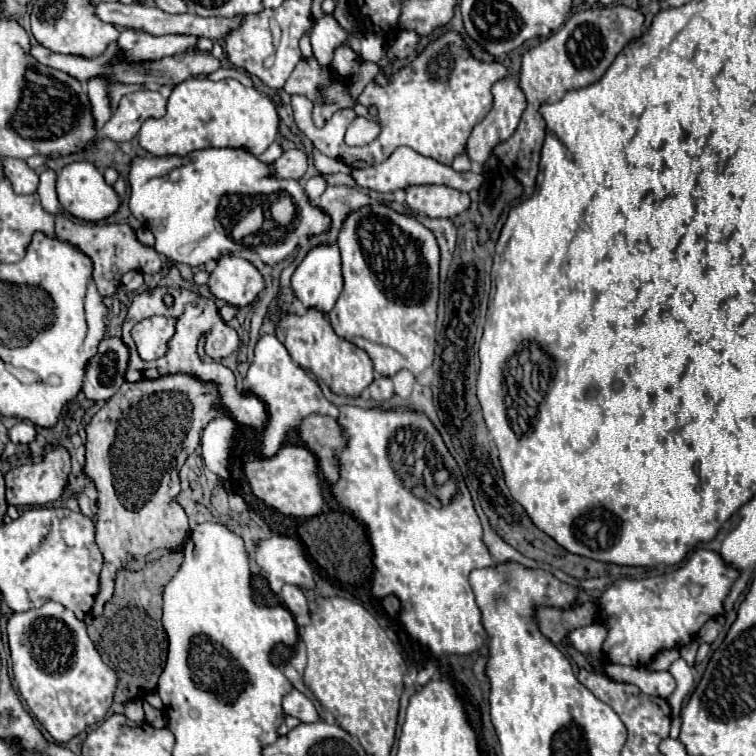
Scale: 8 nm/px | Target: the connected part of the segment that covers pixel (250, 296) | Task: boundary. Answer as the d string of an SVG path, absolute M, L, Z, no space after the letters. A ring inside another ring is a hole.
M225 254L209 274L207 286L215 298L233 306L247 306L265 288L265 280L245 258Z

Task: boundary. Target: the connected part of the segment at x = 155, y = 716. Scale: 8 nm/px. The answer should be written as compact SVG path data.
M143 700L143 708L145 708L147 722L149 722L151 726L155 726L155 728L163 728L163 726L165 726L165 716L163 716L161 710L153 708L153 706L151 706L149 702L145 702L145 700Z

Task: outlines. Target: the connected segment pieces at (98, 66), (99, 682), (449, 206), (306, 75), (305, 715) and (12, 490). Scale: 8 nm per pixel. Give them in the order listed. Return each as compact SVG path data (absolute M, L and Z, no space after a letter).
M111 42L109 48L95 56L95 58L83 58L83 56L75 56L75 54L57 54L57 52L51 52L49 48L37 44L31 48L33 56L45 64L45 66L51 66L55 70L61 70L69 76L73 76L75 80L79 82L87 82L91 78L103 78L107 80L109 84L143 84L143 86L151 86L151 84L157 84L157 86L177 86L181 82L185 82L187 78L193 78L193 76L207 76L211 72L215 72L221 64L219 60L211 54L211 52L203 52L203 50L197 50L197 48L189 48L189 52L181 52L177 56L165 56L161 60L145 60L145 62L127 62L127 58L123 56L123 52L119 50L117 42Z
M45 602L41 608L35 610L13 612L7 618L7 640L17 688L25 698L29 710L37 716L41 726L53 736L55 742L67 744L73 736L105 718L113 702L117 672L103 662L101 654L97 652L87 634L87 624L83 620L77 620L71 610L67 610L59 602Z
M413 186L405 192L407 206L425 212L429 218L453 218L471 204L467 192L449 186Z
M301 58L293 74L287 78L283 90L289 96L299 94L313 102L313 122L317 128L321 128L337 110L355 106L349 84L339 80L315 58Z
M295 688L285 696L283 710L285 710L285 714L295 716L295 718L299 718L301 722L307 722L307 724L321 720L317 710L315 710L315 706L313 706L313 702L305 694L295 690Z
M57 446L57 450L49 452L43 456L43 460L39 464L25 464L19 466L11 472L5 474L5 498L7 504L13 506L43 506L49 502L55 502L63 496L63 488L67 484L67 470L71 468L69 464L69 452L63 446Z

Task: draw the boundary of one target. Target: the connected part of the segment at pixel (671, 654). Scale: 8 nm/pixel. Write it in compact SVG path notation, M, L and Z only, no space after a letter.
M665 650L661 652L653 662L651 662L651 668L653 670L669 670L669 666L679 658L679 650Z

